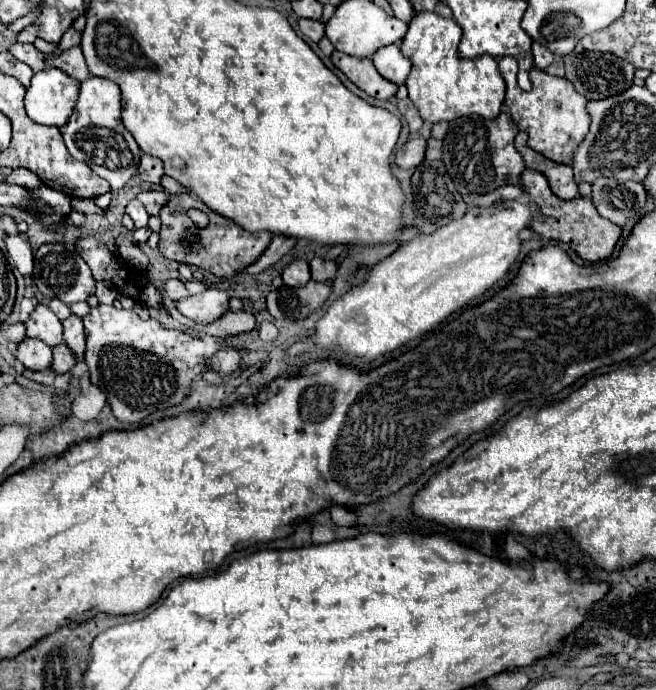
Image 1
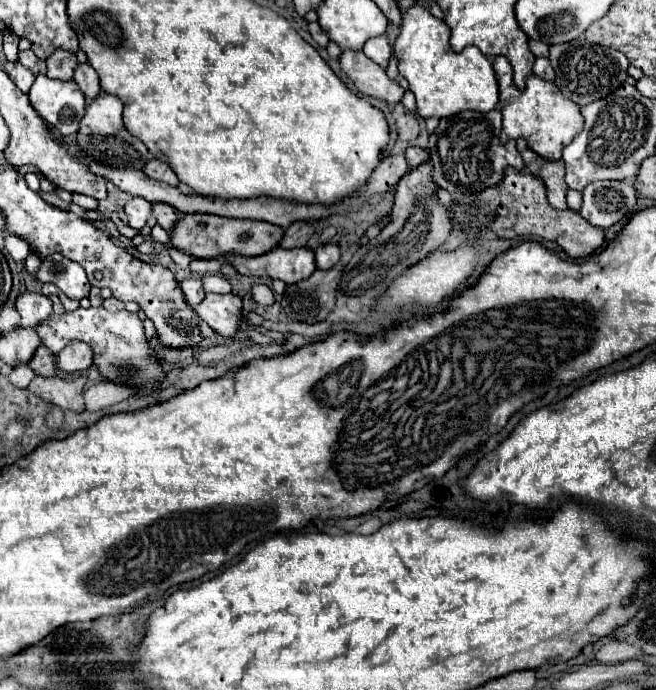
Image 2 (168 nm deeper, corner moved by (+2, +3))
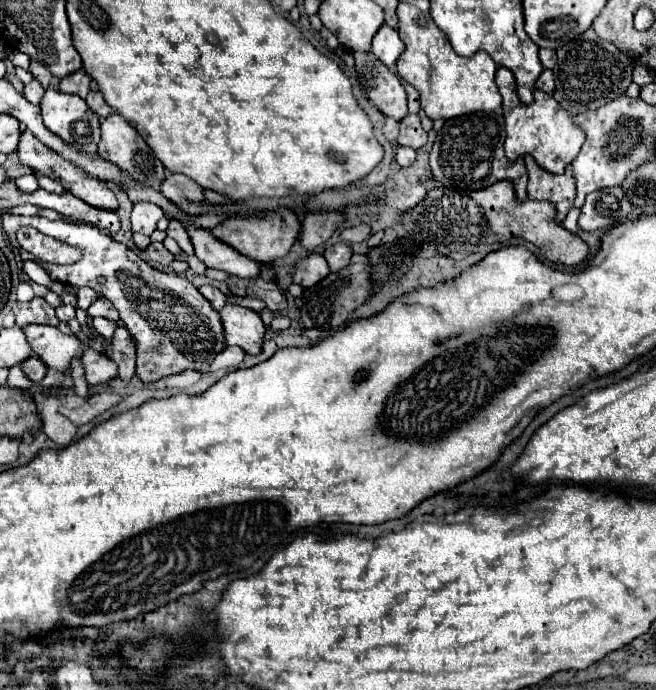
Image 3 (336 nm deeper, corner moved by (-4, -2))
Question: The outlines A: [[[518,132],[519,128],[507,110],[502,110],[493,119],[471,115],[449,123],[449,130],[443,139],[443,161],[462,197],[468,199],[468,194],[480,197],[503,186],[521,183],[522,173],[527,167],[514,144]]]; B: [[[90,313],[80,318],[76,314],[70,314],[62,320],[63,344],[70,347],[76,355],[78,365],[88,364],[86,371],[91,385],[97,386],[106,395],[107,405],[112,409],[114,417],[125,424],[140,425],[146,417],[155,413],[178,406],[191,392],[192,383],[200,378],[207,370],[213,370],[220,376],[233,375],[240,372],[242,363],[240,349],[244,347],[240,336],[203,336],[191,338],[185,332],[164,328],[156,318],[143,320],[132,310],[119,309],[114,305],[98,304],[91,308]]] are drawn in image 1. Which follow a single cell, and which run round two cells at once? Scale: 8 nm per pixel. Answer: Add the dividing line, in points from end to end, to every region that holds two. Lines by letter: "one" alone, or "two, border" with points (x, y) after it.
A: one
B: two, border (82, 318), (85, 342), (83, 363)

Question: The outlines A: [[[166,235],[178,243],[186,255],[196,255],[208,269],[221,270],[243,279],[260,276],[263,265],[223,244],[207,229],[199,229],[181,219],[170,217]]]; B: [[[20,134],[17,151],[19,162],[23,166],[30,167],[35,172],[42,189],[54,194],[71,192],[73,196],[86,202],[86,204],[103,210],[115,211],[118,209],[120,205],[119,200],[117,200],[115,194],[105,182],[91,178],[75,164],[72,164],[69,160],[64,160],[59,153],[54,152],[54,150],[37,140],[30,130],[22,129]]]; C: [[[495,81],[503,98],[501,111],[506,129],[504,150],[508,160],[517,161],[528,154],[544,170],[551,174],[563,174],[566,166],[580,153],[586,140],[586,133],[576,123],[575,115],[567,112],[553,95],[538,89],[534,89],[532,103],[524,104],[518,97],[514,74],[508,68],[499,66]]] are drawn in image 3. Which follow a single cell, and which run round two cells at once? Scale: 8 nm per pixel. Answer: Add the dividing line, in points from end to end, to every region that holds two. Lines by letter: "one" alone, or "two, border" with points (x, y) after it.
A: two, border (183, 221), (183, 226), (190, 236), (195, 254)
B: two, border (35, 173), (39, 172), (47, 175), (57, 181), (67, 191)
C: one

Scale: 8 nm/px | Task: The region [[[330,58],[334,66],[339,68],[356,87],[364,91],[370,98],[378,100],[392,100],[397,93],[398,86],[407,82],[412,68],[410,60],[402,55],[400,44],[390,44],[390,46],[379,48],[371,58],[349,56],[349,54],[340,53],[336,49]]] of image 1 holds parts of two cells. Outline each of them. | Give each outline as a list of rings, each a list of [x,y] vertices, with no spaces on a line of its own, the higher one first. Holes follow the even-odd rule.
[[[400,44],[379,48],[371,56],[371,60],[378,73],[386,80],[396,86],[402,86],[407,82],[412,66],[410,60],[402,55]]]
[[[334,50],[330,55],[336,68],[347,76],[353,84],[370,98],[386,100],[394,97],[398,86],[382,77],[372,63],[371,58],[358,58]]]

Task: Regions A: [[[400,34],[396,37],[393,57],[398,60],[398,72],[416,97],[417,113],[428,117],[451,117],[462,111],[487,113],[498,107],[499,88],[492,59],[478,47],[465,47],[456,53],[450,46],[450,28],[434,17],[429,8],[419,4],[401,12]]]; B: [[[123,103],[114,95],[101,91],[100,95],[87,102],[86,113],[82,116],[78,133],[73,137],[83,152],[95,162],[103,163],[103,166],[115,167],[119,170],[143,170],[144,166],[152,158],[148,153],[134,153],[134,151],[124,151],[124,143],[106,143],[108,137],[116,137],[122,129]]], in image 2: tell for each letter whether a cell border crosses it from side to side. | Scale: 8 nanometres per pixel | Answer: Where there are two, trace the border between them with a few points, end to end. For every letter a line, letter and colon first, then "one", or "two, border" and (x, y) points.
A: one
B: one

